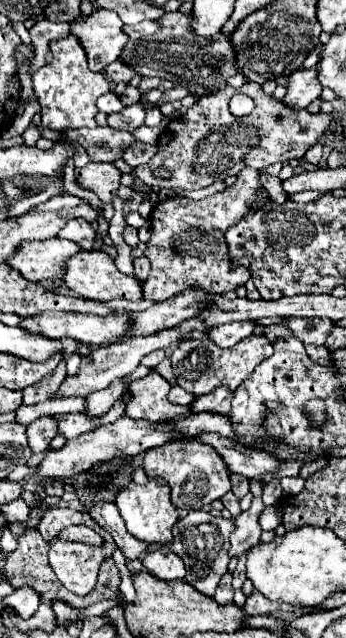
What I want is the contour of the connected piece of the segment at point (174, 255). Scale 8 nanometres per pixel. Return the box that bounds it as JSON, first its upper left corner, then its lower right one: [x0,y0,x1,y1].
[143,168,271,302]

